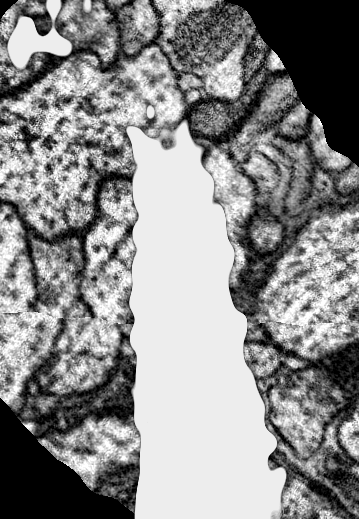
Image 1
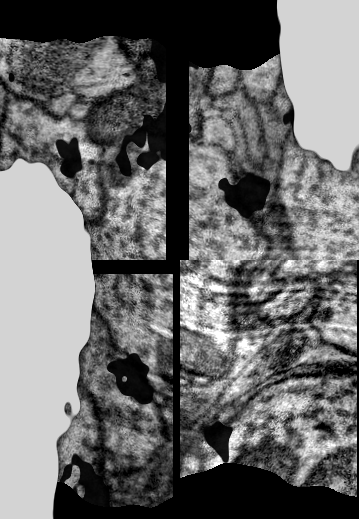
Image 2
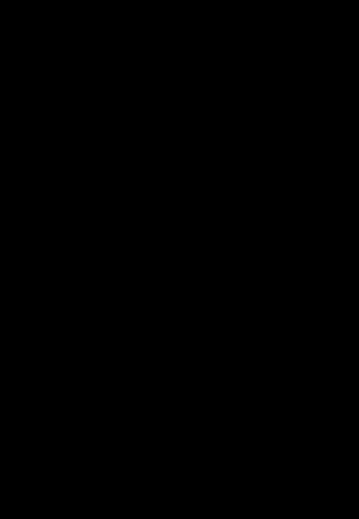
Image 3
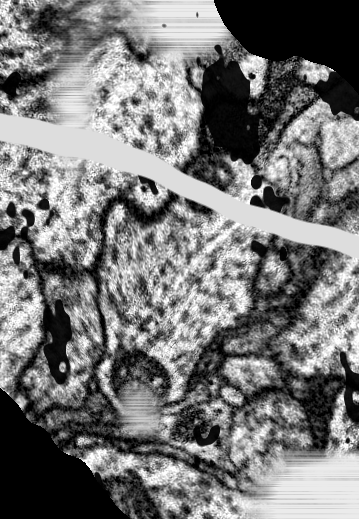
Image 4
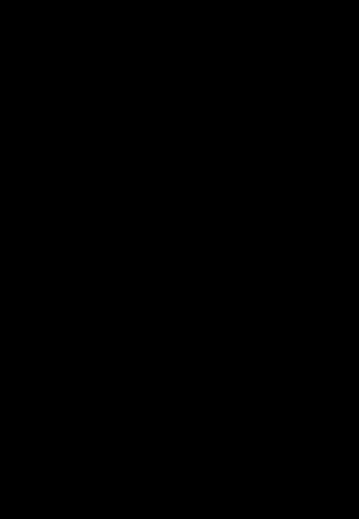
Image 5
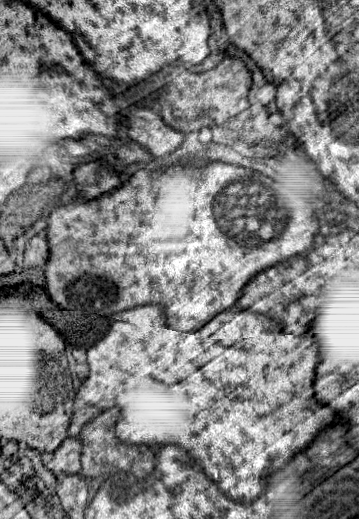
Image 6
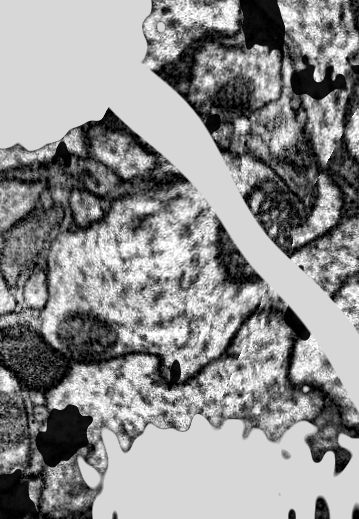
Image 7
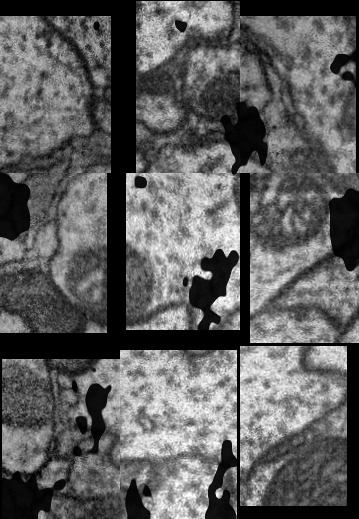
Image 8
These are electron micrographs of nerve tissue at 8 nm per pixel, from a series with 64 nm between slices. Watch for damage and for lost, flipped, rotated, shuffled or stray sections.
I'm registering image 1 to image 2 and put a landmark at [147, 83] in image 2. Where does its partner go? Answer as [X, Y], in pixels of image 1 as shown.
[242, 102]

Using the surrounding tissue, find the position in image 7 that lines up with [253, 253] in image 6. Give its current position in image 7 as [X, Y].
[245, 293]

